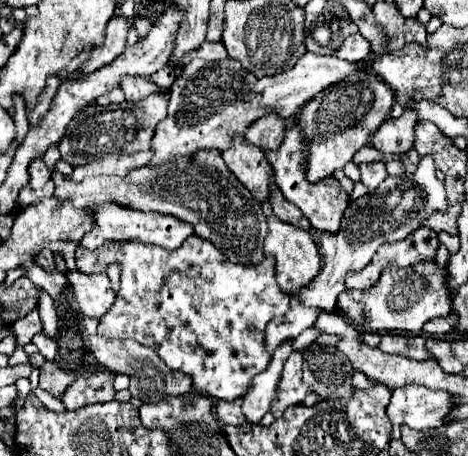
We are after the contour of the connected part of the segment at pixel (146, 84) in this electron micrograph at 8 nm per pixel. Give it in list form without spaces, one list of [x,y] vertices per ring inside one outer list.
[[[127,77],[127,79],[123,79],[123,83],[119,87],[127,95],[127,99],[133,103],[141,101],[153,93],[161,93],[161,87],[151,83],[147,77]]]

